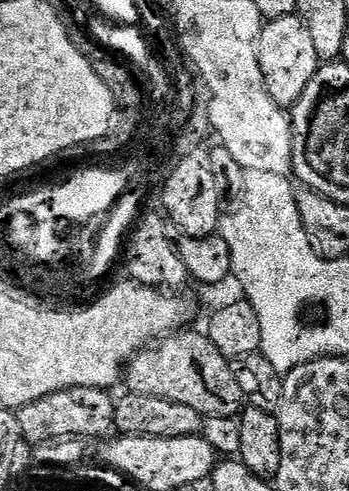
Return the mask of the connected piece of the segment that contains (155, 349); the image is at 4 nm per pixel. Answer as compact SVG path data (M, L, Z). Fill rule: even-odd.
M182 331L173 334L137 353L127 365L124 374L125 388L136 395L148 395L156 399L168 399L168 403L184 403L184 407L192 407L192 411L201 417L233 417L237 418L244 408L240 383L236 383L236 375L231 361L220 351L216 351L216 343L203 332L190 333Z

